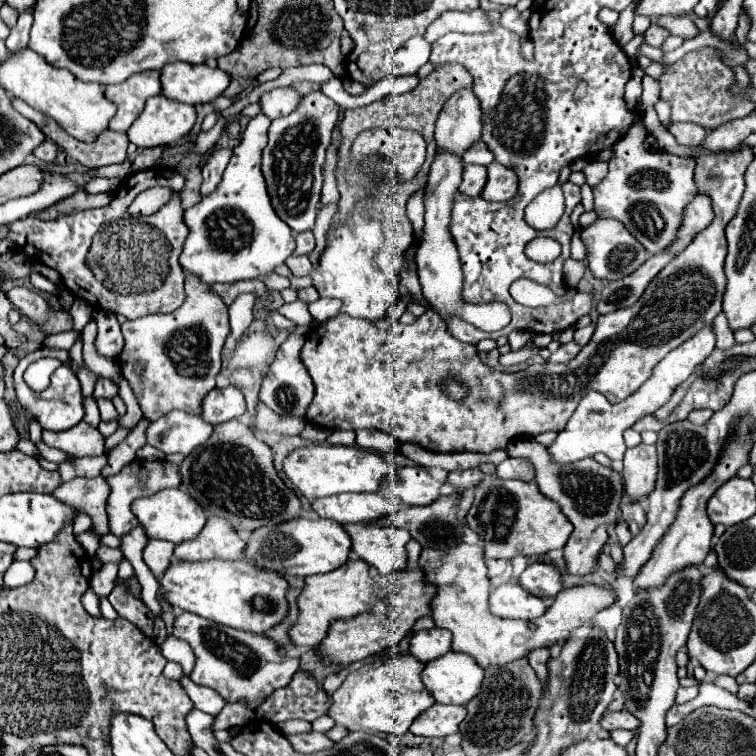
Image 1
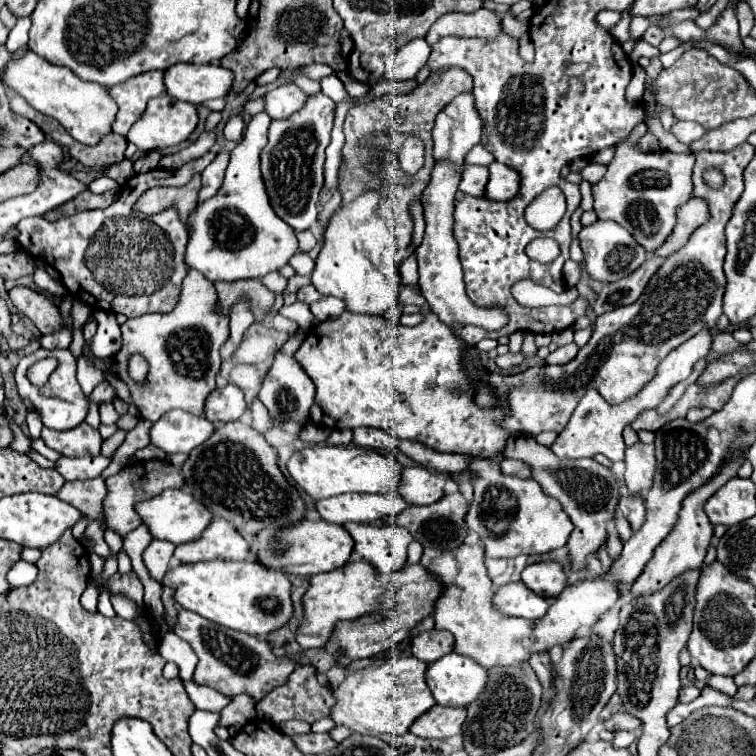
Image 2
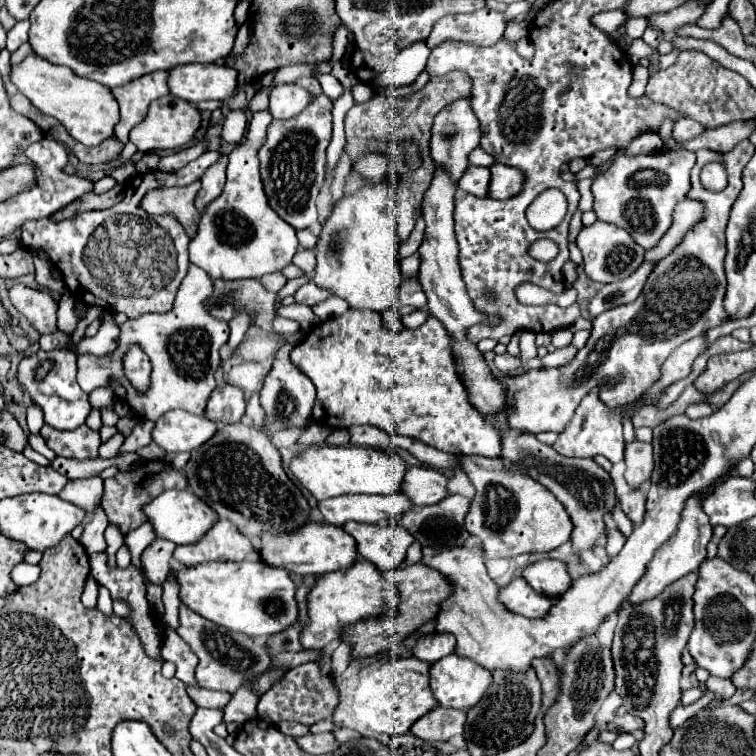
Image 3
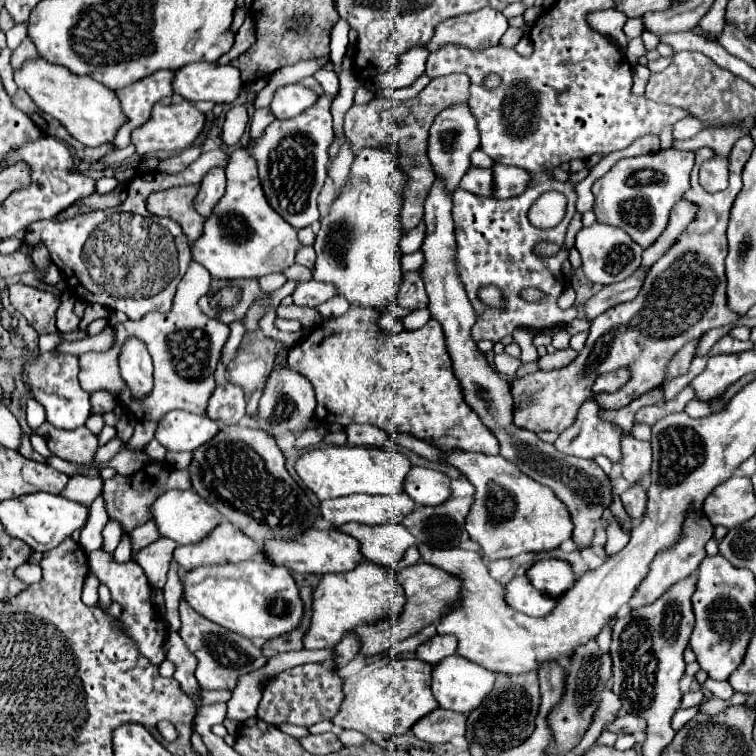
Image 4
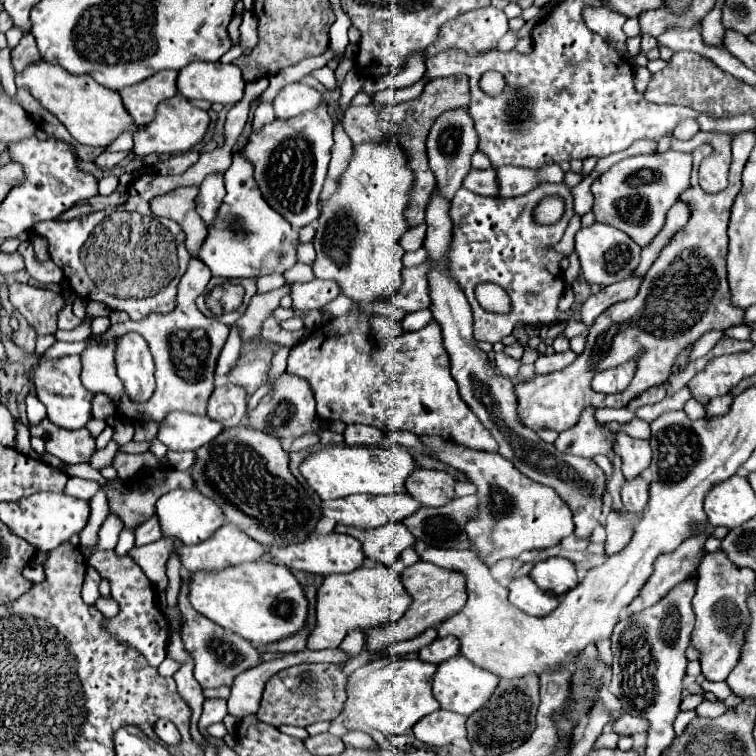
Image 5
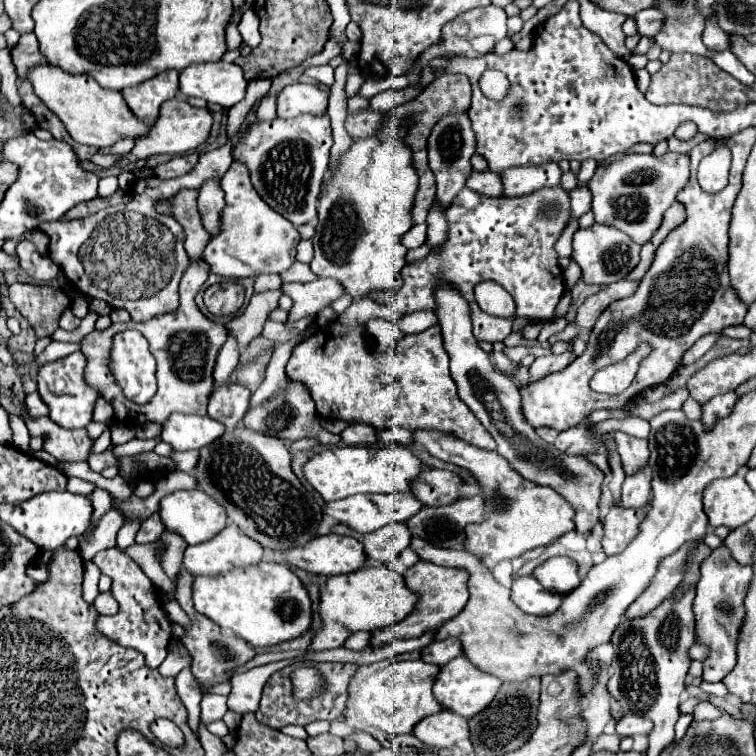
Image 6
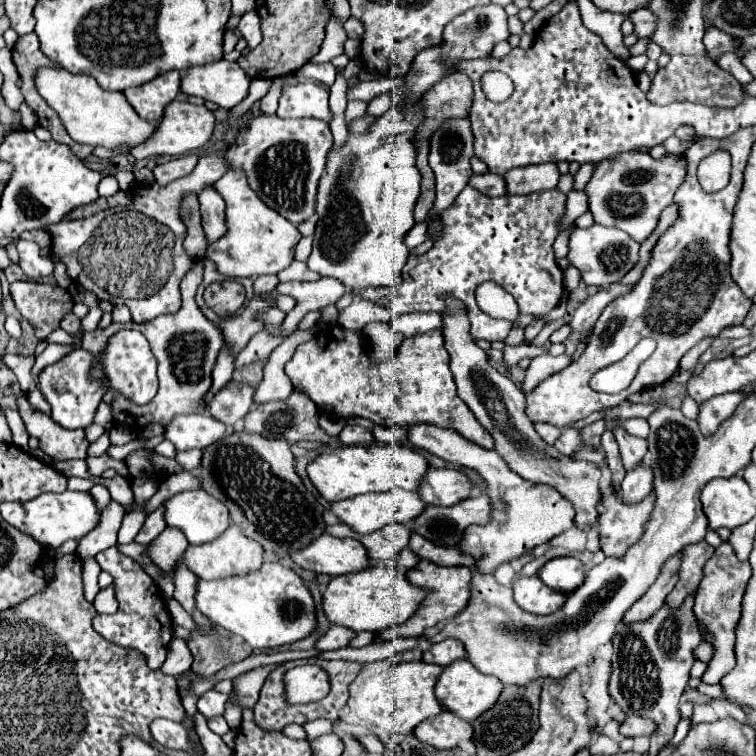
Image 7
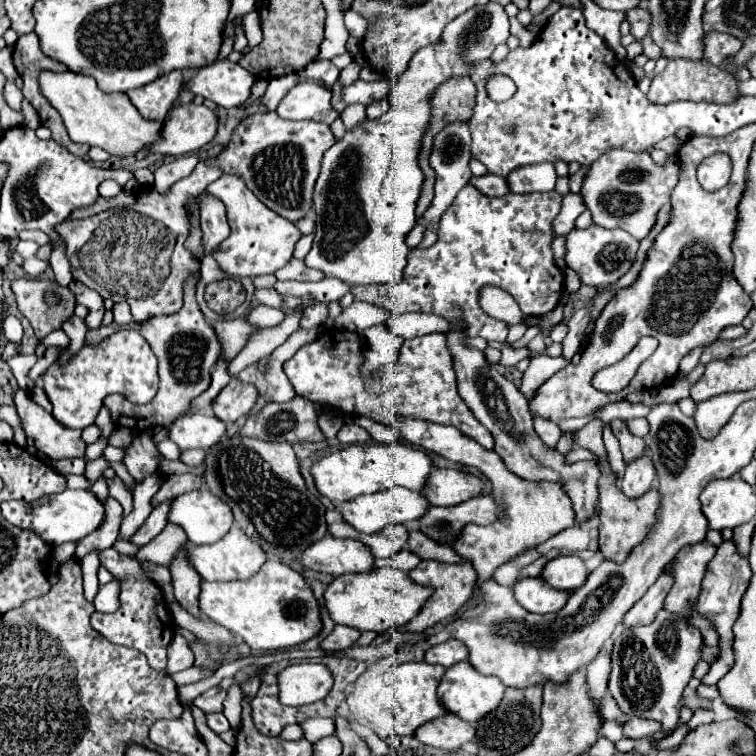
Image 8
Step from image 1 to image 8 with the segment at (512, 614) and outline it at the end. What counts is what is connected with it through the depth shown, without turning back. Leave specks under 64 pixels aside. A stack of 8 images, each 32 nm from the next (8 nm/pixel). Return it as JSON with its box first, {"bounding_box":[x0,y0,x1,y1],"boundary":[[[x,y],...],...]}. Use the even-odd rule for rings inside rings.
{"bounding_box":[514,578,568,614],"boundary":[[[520,578],[514,584],[514,596],[524,610],[534,614],[558,612],[568,600],[568,592],[552,588],[542,578]]]}

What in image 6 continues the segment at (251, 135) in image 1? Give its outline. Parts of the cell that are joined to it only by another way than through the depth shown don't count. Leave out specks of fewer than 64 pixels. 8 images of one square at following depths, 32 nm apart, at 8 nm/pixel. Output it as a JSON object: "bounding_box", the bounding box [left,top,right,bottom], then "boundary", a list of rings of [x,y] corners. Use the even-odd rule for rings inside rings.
{"bounding_box":[202,98,300,278],"boundary":[[[262,98],[258,110],[256,110],[256,120],[272,120],[276,118],[276,98]],[[236,160],[222,176],[222,190],[226,192],[226,206],[220,218],[220,232],[210,238],[202,252],[202,260],[210,270],[224,278],[256,278],[260,274],[280,274],[288,270],[296,262],[300,234],[284,216],[264,204],[260,194],[252,188],[248,168]]]}

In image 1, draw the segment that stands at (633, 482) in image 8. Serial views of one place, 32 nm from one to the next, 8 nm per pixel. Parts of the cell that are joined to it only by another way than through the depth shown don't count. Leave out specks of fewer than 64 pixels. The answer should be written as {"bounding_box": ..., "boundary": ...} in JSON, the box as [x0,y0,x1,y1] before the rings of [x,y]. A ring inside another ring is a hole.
{"bounding_box":[620,498,646,536],"boundary":[[[624,498],[620,510],[622,510],[622,520],[628,524],[632,536],[636,536],[636,532],[640,532],[640,528],[644,528],[644,520],[646,520],[646,512],[644,512],[642,504],[630,502],[628,498]]]}

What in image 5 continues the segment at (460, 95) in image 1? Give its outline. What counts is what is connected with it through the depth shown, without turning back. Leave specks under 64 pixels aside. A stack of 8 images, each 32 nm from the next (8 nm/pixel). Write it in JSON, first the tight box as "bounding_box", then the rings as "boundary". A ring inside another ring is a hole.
{"bounding_box":[428,108,478,200],"boundary":[[[456,108],[452,112],[442,112],[440,118],[436,118],[430,136],[428,136],[428,158],[430,168],[436,174],[438,188],[444,198],[452,200],[454,192],[462,186],[464,176],[470,172],[470,156],[478,150],[478,136],[474,132],[472,118],[468,116],[468,108]]]}

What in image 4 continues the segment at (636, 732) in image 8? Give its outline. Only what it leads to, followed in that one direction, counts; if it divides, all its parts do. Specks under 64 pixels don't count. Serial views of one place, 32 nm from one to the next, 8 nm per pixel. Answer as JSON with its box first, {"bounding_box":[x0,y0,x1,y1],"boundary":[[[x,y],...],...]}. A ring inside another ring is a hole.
{"bounding_box":[608,714,646,734],"boundary":[[[620,714],[614,718],[614,722],[608,724],[608,730],[616,734],[634,734],[644,728],[646,728],[646,720],[640,716],[632,716],[632,714]]]}

